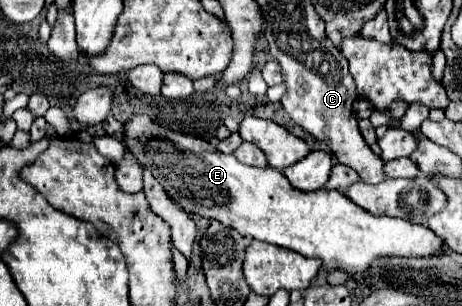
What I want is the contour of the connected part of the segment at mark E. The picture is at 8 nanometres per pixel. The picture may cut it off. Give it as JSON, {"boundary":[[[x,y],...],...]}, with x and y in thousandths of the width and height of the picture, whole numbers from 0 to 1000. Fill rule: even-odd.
{"boundary":[[[292,376],[271,402],[271,441],[275,441],[275,480],[292,507],[292,520],[327,552],[335,585],[353,605],[361,637],[387,663],[409,676],[405,690],[426,696],[448,716],[470,716],[487,742],[513,748],[535,781],[561,781],[578,788],[587,801],[604,801],[630,820],[643,820],[660,840],[686,840],[699,853],[699,892],[716,892],[725,879],[747,886],[751,899],[790,892],[803,853],[833,846],[833,840],[872,840],[872,846],[950,846],[963,833],[959,820],[959,781],[942,768],[929,742],[903,735],[877,716],[859,709],[812,709],[799,690],[786,690],[777,670],[760,663],[738,624],[729,618],[690,618],[690,624],[639,624],[630,611],[626,585],[591,546],[539,546],[517,533],[504,507],[487,507],[474,487],[465,487],[452,461],[366,428],[340,402],[331,402],[318,376]]]}

